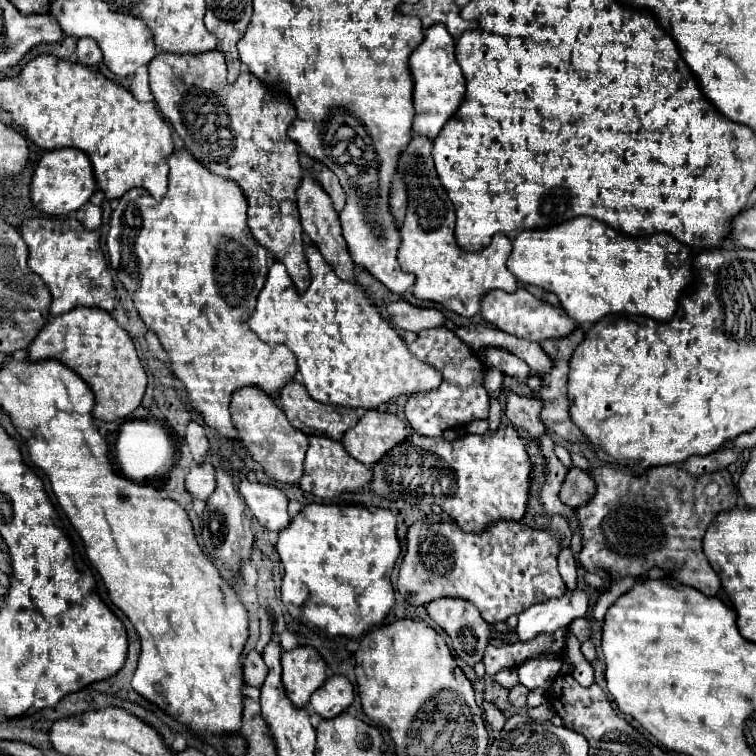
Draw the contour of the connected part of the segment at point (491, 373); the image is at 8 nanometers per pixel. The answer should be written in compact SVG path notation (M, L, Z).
M488 368L484 378L484 387L490 397L497 398L502 389L504 375L496 368Z

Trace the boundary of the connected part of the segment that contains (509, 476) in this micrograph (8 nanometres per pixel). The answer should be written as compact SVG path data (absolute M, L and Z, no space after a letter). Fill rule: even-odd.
M501 424L497 432L485 432L485 434L467 434L461 430L455 430L459 438L455 442L439 438L427 438L421 434L413 434L407 442L395 446L395 450L387 452L373 468L373 482L369 486L371 492L391 498L391 500L405 500L409 504L439 504L457 524L463 532L479 534L487 526L507 520L507 522L519 522L527 510L529 500L529 484L531 484L531 468L533 462L529 460L529 454L525 450L523 440L519 438L517 430L511 424ZM443 482L447 482L447 490L443 490Z

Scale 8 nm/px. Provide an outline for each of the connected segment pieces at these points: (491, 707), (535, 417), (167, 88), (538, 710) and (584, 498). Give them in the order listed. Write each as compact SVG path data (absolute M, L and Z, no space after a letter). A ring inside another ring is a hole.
M488 701L483 702L483 710L485 719L489 724L491 724L493 732L495 732L495 734L497 734L497 732L501 732L503 724L507 722L507 718L505 718L503 712L501 712L495 704Z
M505 392L507 396L507 406L505 406L505 414L509 418L509 422L517 428L527 430L533 438L539 438L545 428L543 422L539 418L541 412L541 402L535 398L525 398L525 396L517 396L515 392Z
M203 52L197 56L183 56L183 54L157 54L149 62L149 86L151 94L161 110L161 114L169 120L179 138L185 144L185 150L201 162L211 174L219 174L221 178L233 180L245 194L249 202L249 218L247 226L253 234L253 238L267 248L267 252L281 264L285 264L291 280L295 282L301 292L309 286L309 266L303 252L305 240L303 230L299 222L297 206L293 206L291 214L281 214L279 206L281 202L289 200L295 204L295 192L303 180L303 170L299 166L299 148L295 142L287 138L287 128L295 120L295 108L283 94L275 94L263 86L251 72L239 74L237 82L233 86L227 84L227 68L223 54Z
M540 705L529 709L528 715L533 720L548 721L553 716L553 712L552 708L549 708L547 705Z
M571 468L563 480L559 498L571 508L579 508L589 504L593 494L595 494L595 482L591 480L591 474L581 468Z

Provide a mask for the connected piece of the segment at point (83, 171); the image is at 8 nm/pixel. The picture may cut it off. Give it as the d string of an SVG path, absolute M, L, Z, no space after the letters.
M61 148L45 152L33 172L31 180L31 200L33 206L49 216L63 216L69 212L79 210L83 204L89 202L91 194L95 192L95 176L89 158L75 148Z

